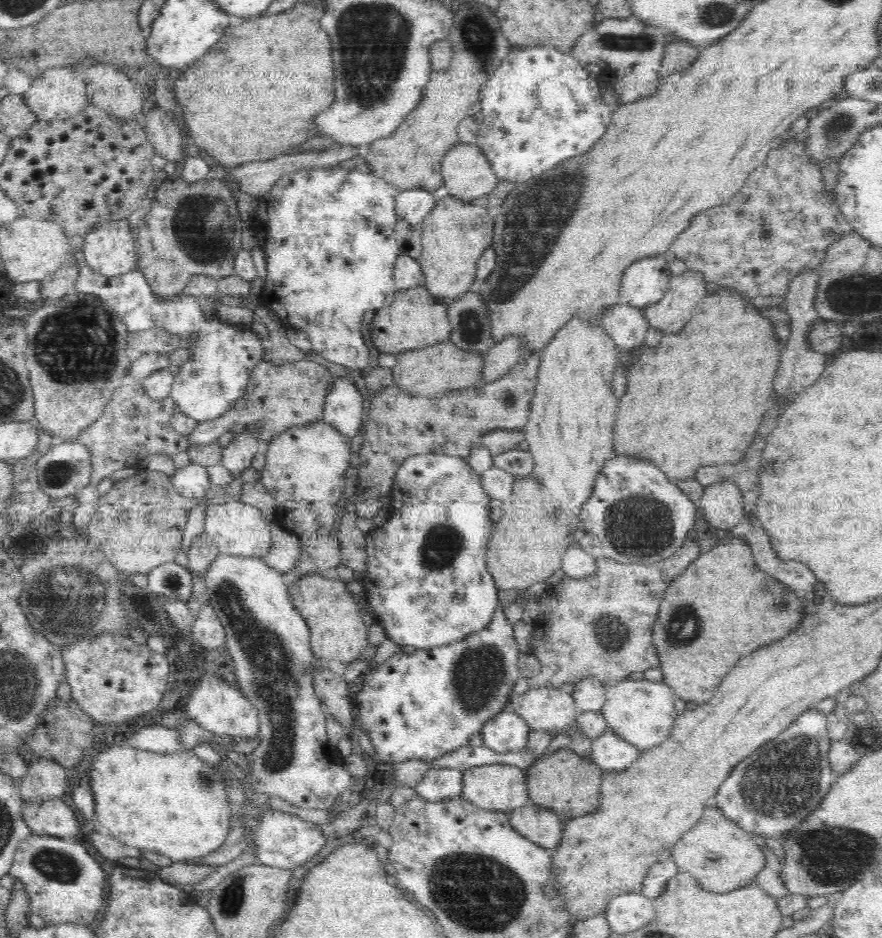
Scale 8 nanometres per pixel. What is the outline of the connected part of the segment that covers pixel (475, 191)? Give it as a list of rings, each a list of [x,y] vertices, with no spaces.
[[[456,144],[442,158],[441,165],[448,196],[464,203],[476,203],[495,190],[500,180],[476,144]]]

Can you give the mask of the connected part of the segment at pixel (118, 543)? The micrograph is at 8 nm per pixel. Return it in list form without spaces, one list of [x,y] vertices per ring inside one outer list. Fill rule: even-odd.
[[[142,470],[115,482],[105,495],[98,497],[98,508],[85,528],[88,528],[88,538],[94,538],[100,544],[99,549],[118,571],[128,576],[136,573],[148,575],[154,568],[173,562],[178,552],[183,550],[182,534],[188,520],[188,512],[200,504],[200,501],[183,497],[174,488],[171,478],[161,471]]]

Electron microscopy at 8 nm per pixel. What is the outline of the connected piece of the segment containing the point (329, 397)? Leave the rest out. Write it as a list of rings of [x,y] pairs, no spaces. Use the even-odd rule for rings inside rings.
[[[336,377],[327,390],[323,421],[344,437],[352,438],[363,426],[364,404],[352,378]]]

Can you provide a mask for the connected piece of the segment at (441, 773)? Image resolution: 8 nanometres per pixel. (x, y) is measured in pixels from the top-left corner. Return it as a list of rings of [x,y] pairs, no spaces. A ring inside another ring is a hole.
[[[431,768],[415,786],[415,789],[418,795],[430,802],[451,799],[462,792],[463,771]]]

